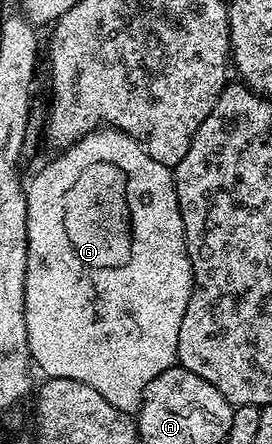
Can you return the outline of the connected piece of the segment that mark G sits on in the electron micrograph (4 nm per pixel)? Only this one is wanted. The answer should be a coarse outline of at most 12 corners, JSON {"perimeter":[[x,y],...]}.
{"perimeter":[[101,127],[26,184],[25,333],[131,413],[195,282],[172,168]]}

